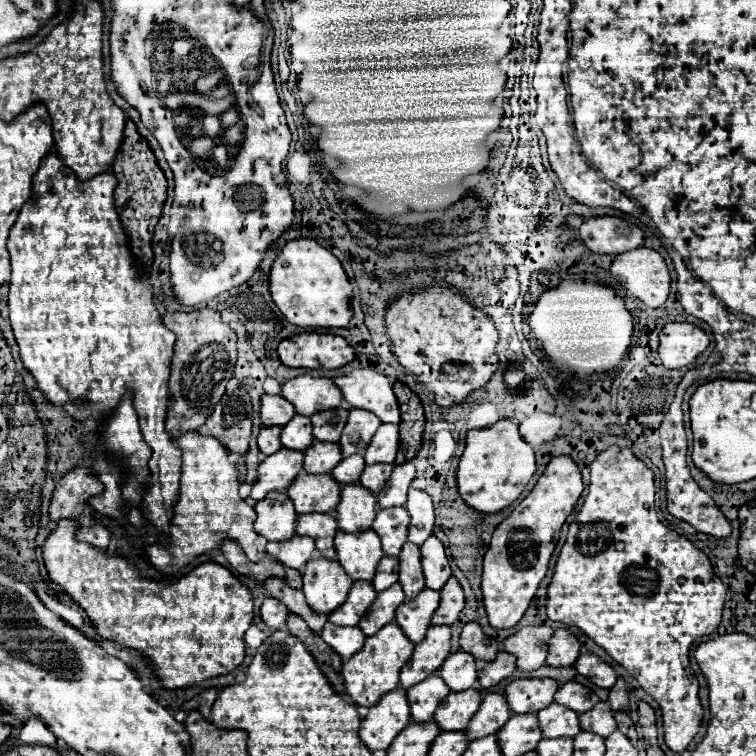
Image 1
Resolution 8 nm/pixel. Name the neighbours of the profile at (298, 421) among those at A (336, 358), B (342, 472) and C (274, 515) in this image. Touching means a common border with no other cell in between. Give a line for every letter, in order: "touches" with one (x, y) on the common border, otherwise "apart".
A: apart
B: apart
C: apart

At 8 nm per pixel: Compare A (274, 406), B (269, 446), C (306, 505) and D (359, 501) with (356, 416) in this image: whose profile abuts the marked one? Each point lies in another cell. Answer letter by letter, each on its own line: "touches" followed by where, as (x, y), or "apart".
A: apart
B: apart
C: apart
D: apart

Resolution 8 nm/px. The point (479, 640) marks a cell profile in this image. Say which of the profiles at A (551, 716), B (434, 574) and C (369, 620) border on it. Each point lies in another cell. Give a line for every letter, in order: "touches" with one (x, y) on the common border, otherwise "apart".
A: apart
B: apart
C: apart

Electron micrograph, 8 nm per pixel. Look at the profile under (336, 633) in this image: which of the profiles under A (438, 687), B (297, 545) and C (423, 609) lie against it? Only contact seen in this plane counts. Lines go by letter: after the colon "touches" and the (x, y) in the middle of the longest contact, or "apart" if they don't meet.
A: apart
B: apart
C: apart

